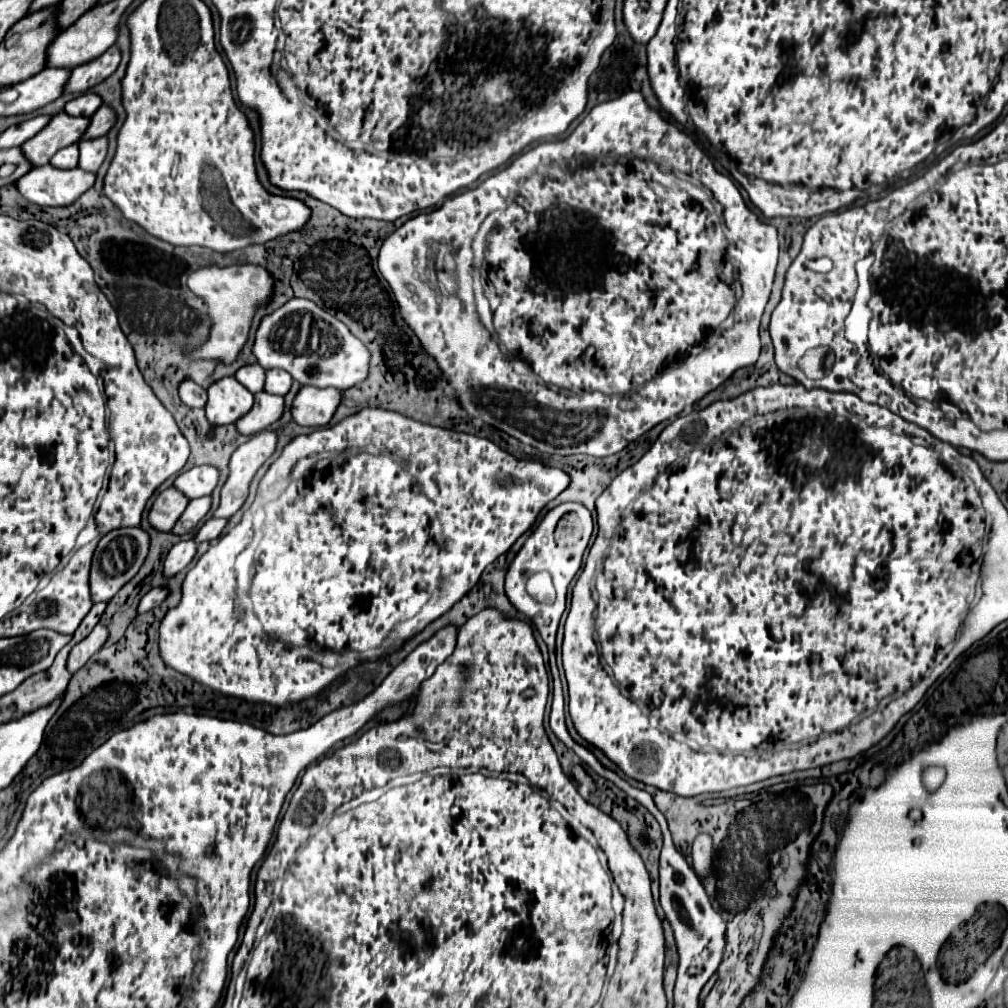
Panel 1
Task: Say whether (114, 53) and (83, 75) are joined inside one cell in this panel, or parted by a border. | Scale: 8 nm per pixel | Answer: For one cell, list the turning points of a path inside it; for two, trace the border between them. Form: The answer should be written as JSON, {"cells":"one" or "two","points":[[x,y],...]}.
{"cells":"one","points":[[110,69]]}

